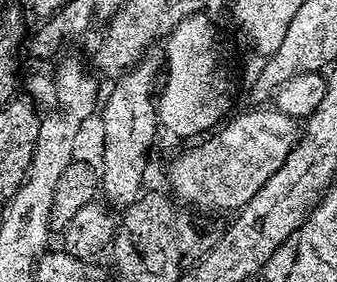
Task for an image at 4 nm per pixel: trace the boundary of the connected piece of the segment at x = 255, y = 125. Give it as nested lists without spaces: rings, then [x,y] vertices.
[[[277,109],[254,110],[258,111],[246,111],[238,116],[235,114],[229,122],[206,137],[211,139],[204,140],[199,147],[171,161],[166,179],[170,182],[169,194],[175,200],[206,212],[226,211],[229,207],[240,209],[252,201],[252,197],[256,197],[272,173],[284,165],[288,153],[300,138],[300,127],[293,117]]]

